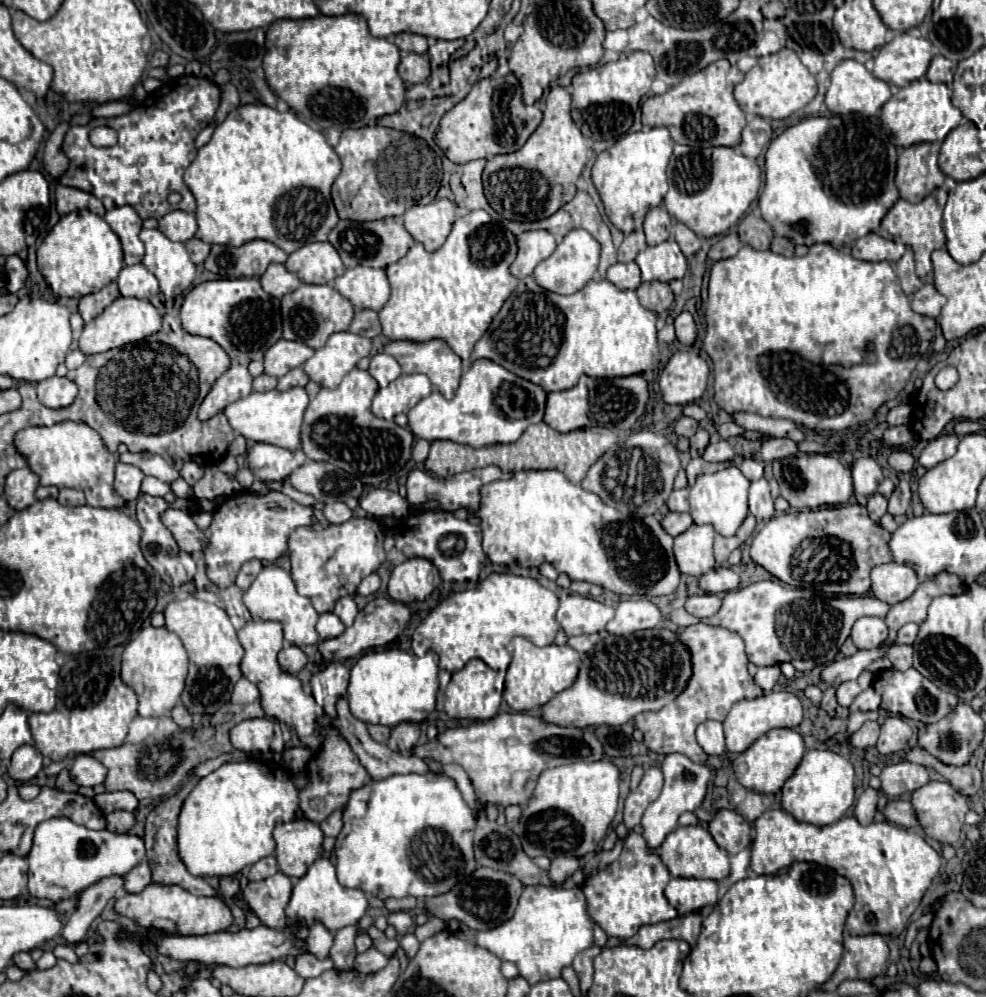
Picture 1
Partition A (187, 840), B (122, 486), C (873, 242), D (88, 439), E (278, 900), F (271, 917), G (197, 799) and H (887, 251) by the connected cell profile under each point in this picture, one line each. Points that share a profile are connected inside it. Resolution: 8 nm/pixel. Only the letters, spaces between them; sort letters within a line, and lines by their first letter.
A G
B
C H
D
E F

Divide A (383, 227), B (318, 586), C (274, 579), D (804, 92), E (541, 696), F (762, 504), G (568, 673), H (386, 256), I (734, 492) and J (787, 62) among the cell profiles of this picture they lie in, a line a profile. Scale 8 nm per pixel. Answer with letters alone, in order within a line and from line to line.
A H
B
C
D J
E G
F
I

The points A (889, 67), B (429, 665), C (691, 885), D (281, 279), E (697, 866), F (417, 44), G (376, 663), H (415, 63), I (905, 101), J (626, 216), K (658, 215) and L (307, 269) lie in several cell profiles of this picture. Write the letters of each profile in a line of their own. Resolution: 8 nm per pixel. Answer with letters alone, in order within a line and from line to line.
A
B G
C
D
E
F
H
I
J
K
L

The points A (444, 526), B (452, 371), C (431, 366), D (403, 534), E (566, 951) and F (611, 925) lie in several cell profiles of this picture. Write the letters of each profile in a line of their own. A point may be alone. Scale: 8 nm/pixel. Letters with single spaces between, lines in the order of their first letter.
A D
B C
E
F

